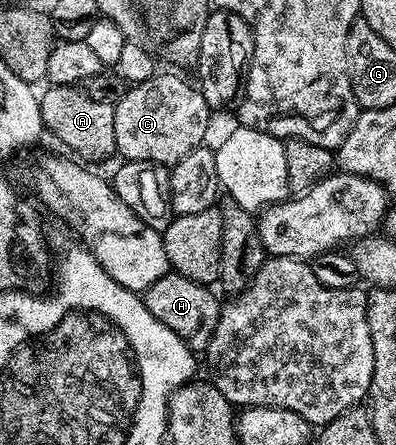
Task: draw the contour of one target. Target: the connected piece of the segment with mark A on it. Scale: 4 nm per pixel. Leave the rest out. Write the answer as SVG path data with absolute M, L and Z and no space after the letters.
M50 85L46 90L41 90L38 102L45 132L63 141L71 149L71 154L79 153L74 154L79 158L87 157L90 161L113 158L116 153L114 105L98 97L89 97L82 89L85 88L78 85Z

